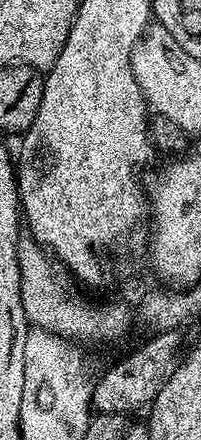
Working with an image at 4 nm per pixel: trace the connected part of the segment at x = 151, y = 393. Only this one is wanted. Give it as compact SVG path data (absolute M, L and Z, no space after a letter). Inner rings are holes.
M164 330L151 336L144 346L136 348L132 354L124 356L120 362L115 362L107 371L105 369L98 375L95 391L91 397L91 405L101 414L126 415L127 410L139 410L150 407L155 401L157 392L167 383L167 378L177 365L180 357L182 333L179 330Z

